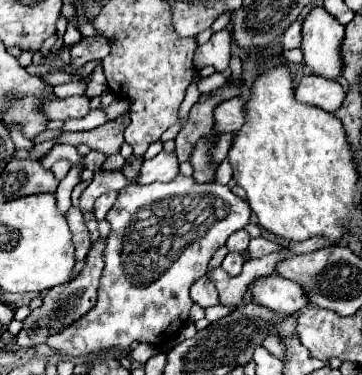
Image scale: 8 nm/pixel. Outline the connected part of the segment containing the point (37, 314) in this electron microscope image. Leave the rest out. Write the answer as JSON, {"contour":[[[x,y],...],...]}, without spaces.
{"contour":[[[99,237],[97,241],[91,243],[91,249],[85,257],[83,271],[71,283],[57,285],[57,287],[47,291],[47,295],[43,297],[43,305],[39,309],[35,309],[23,321],[23,329],[17,335],[17,345],[21,349],[31,349],[39,343],[45,343],[49,335],[59,333],[63,327],[69,327],[73,321],[83,317],[89,311],[89,307],[93,307],[93,303],[97,301],[97,287],[99,287],[99,279],[101,279],[101,273],[103,273],[103,249],[105,249],[105,239]]]}

